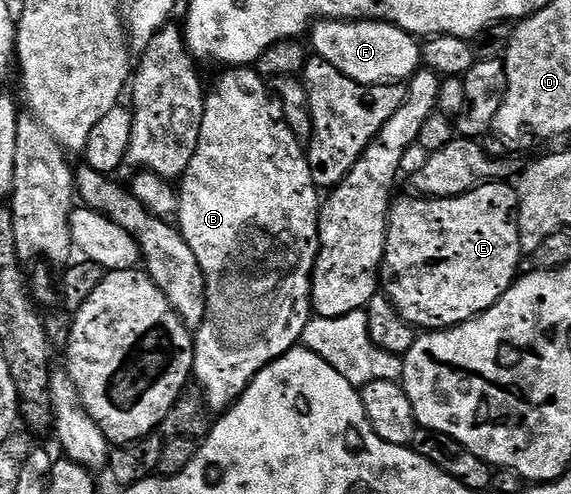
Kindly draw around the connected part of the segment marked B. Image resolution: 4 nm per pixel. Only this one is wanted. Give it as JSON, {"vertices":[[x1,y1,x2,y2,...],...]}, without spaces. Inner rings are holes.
{"vertices":[[230,68,218,78,218,83,214,86,214,91,211,89,206,96,206,111,204,112,204,120,200,124,200,140,196,144,196,156,192,156,192,164,188,164,186,173,182,175,180,179,180,193,179,198,179,210,176,215,176,226,182,233,182,238,185,240,192,252,196,254,196,259,199,261,200,268,203,269,203,274,206,277,206,318,200,323,194,334,194,373,193,377,198,378,198,382,202,385,202,390,206,393,204,402,211,411,218,410,217,412,225,411,227,408,234,405,238,401,238,397,246,391,250,386,250,381,253,380,256,375,268,364,272,364,278,358,282,358,289,350,295,349,302,341,302,333,304,328,310,322,312,317,312,303,310,301,310,293,312,292,312,284,310,279,314,276,314,265,316,264,316,256,318,255,318,215,320,213,320,190,319,187,314,185,312,180,312,172,310,171,310,165,306,159,307,151,304,149,303,143,299,142,298,138,288,128,286,123,286,117,282,111,282,105,278,103,277,98,274,97,271,87,268,82,265,82,260,75,257,74,257,69,254,68]]}

